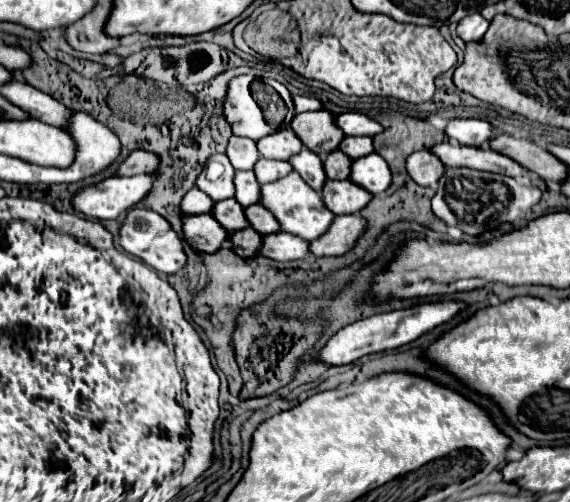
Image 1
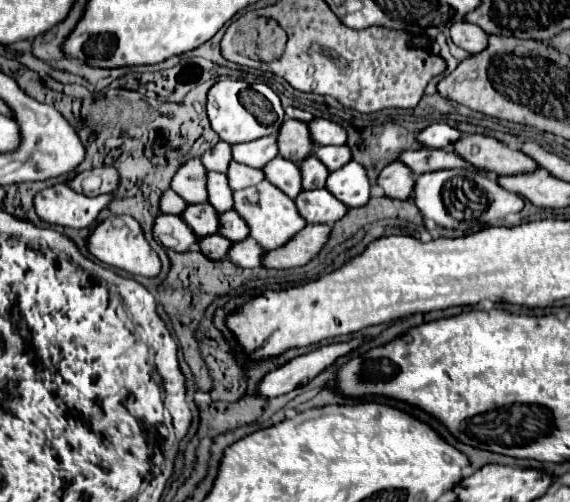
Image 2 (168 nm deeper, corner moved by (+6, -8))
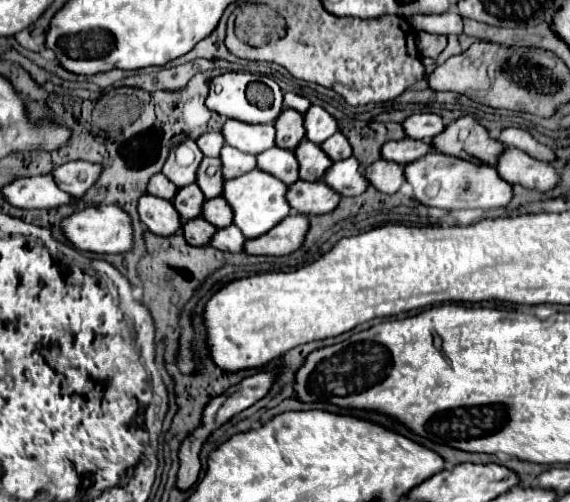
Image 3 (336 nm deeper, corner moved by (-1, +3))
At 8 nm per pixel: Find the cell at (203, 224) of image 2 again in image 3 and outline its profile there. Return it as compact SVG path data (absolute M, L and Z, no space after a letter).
M187 185L187 187L177 189L171 203L181 215L181 219L187 221L187 219L195 219L201 215L201 201L205 201L201 189L197 189L197 185Z

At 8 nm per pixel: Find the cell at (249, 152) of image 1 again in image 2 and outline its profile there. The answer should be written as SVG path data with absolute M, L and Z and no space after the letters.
M222 140L212 150L202 154L202 164L206 164L206 170L228 172L230 162L232 162L232 144Z

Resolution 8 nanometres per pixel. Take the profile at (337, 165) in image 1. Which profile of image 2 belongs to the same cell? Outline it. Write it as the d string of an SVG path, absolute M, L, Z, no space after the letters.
M308 156L302 164L302 186L304 190L314 190L314 188L324 188L326 186L326 178L328 178L328 168L316 158L316 156Z

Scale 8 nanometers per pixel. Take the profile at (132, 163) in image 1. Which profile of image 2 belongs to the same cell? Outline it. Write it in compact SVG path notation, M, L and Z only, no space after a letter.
M104 166L104 168L94 168L94 170L88 170L88 172L80 172L68 184L76 192L82 192L86 196L98 196L98 194L114 192L120 186L120 174L112 166Z

